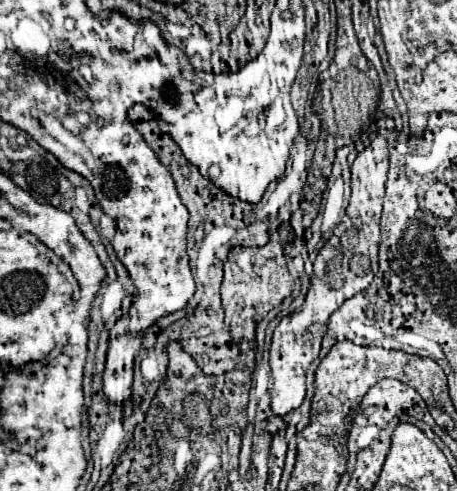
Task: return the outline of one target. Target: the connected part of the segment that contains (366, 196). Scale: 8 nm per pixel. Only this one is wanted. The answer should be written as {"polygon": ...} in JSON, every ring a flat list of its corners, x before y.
{"polygon":[[377,135,369,147,365,147,351,165,351,199,343,221,335,227,331,239,319,251,313,267,311,287,299,313,283,317,273,333,271,343,271,411,275,415,287,415,297,409,305,399,305,371,319,355,321,339,327,331,327,321,345,299,367,289,373,281,373,259,379,251,379,215,385,195,389,167,389,147,383,135]]}

